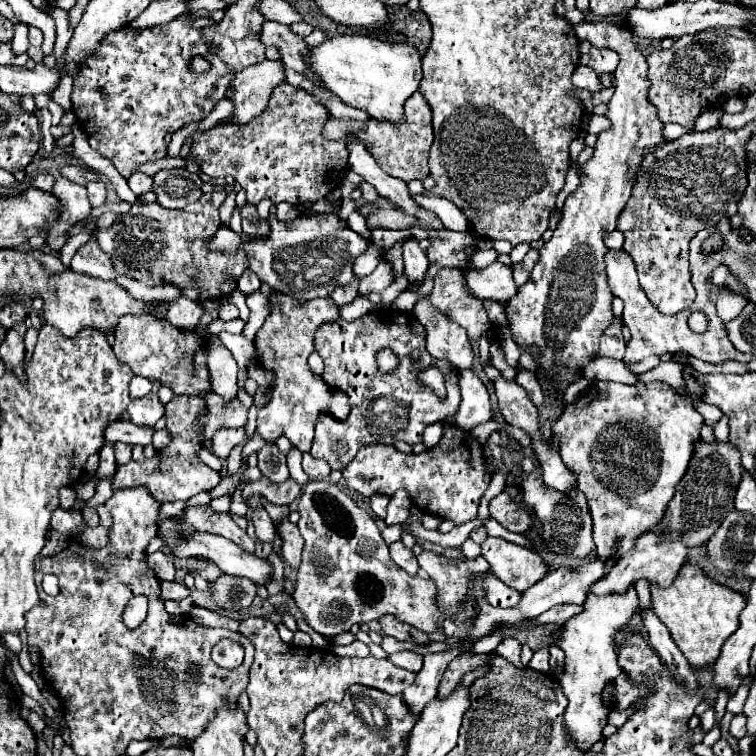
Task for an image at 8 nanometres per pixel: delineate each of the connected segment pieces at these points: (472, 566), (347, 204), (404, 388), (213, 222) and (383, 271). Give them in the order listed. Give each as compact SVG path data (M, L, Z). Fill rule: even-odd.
M422 551L418 557L418 565L430 575L430 579L438 587L438 601L442 607L460 609L466 599L470 579L477 573L489 570L484 557L476 559L446 559L430 551Z
M343 198L342 199L342 204L341 204L341 208L340 211L338 212L338 217L346 222L348 216L355 211L356 209L358 209L360 206L366 204L367 202L364 201L362 198L360 198L357 201L354 201L350 198Z
M376 309L366 313L356 321L336 321L322 325L316 329L314 347L324 361L322 381L330 389L346 391L350 415L340 421L330 413L320 413L316 423L316 437L310 449L310 455L316 459L324 459L332 469L342 471L358 453L360 447L386 443L392 445L396 441L404 441L408 445L422 441L422 431L438 423L446 417L454 417L460 405L460 391L456 385L454 367L448 361L440 361L430 357L424 343L424 327L412 317L412 313L402 313L396 309ZM380 349L392 349L392 353L400 359L400 365L392 373L384 373L376 365L376 353ZM412 349L420 349L422 357L418 363L408 359ZM420 367L438 367L446 379L448 397L440 401L430 387L418 381Z
M210 191L182 211L138 199L126 215L120 215L108 229L96 233L98 245L112 257L114 269L130 279L152 285L170 283L192 301L224 299L236 289L238 277L248 269L248 257L242 249L234 251L234 257L208 249L208 241L220 229L218 207L224 199L226 191Z
M382 261L370 275L366 275L366 277L360 279L360 283L358 283L358 297L368 297L368 295L374 293L374 291L380 293L380 291L384 291L392 281L394 281L394 277L392 277L390 265L388 265L386 261Z

